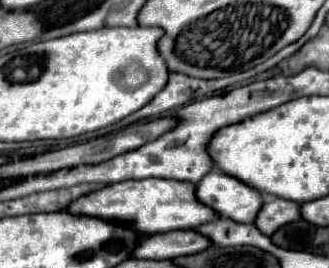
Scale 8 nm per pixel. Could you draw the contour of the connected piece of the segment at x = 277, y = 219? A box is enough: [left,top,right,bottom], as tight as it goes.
[254,197,300,235]

